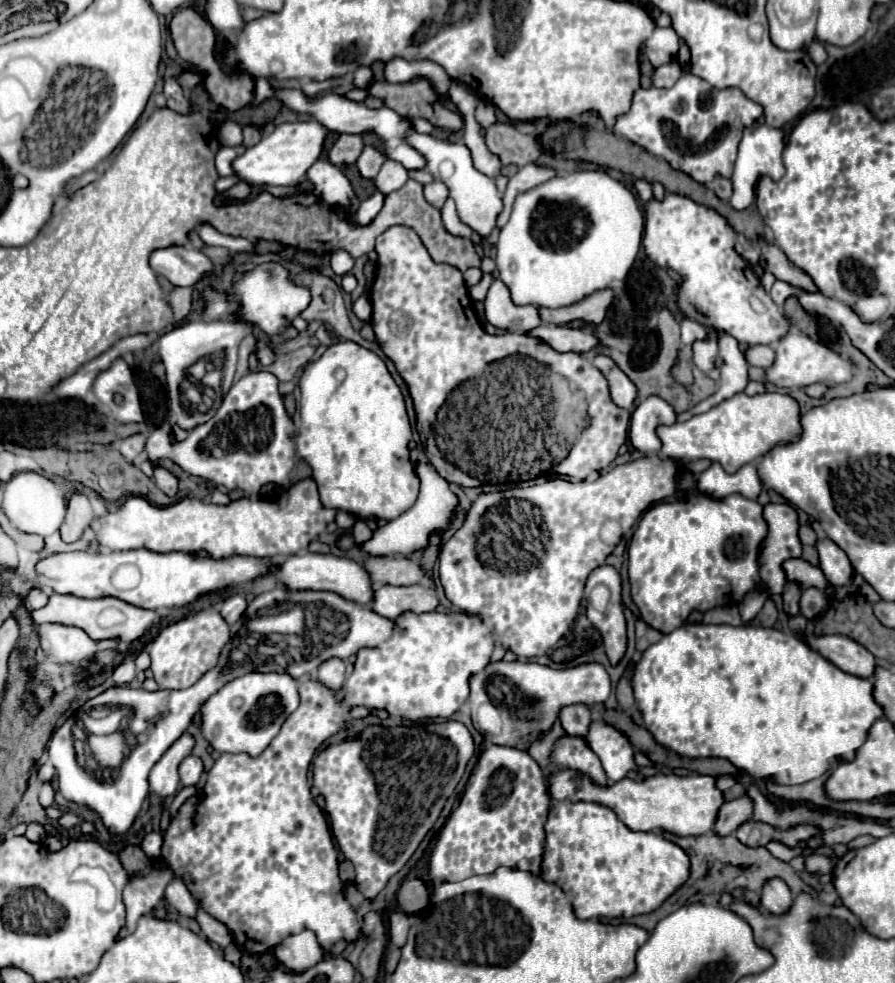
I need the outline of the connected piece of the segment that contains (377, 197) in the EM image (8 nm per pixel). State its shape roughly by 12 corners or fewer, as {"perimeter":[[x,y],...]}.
{"perimeter":[[381,192],[361,202],[355,214],[359,226],[367,226],[383,208]]}

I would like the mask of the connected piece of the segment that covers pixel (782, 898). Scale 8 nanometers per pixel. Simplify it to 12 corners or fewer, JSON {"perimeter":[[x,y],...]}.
{"perimeter":[[773,878],[761,890],[761,908],[785,914],[793,894],[783,880]]}

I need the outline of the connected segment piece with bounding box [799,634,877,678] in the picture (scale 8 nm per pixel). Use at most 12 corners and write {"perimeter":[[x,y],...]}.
{"perimeter":[[799,634],[843,672],[869,678],[875,656],[847,636]]}

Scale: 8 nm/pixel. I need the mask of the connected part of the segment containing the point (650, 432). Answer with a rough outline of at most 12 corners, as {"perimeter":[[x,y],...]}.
{"perimeter":[[659,396],[639,402],[629,440],[645,452],[661,448],[655,428],[675,424],[675,410]]}

